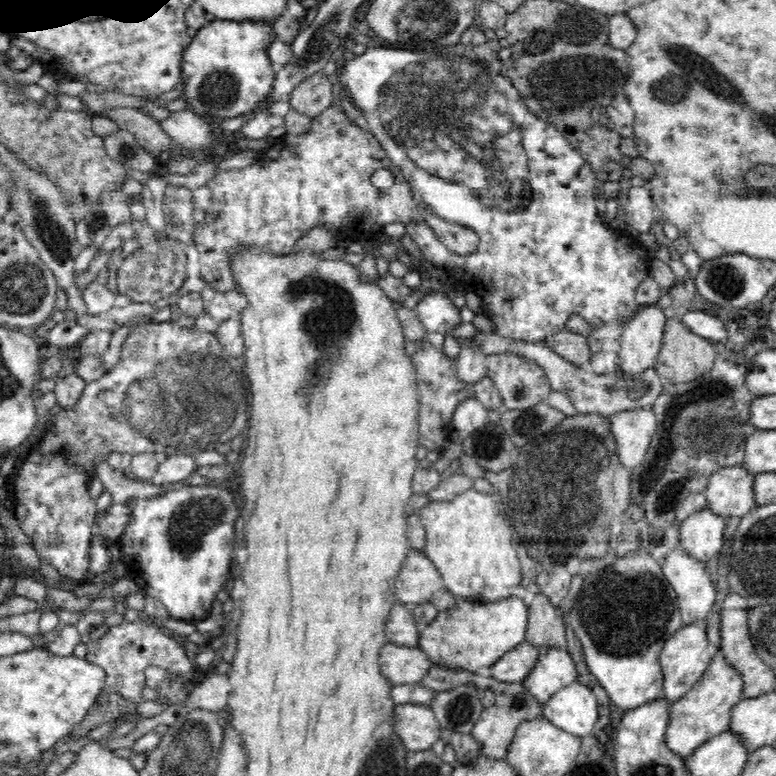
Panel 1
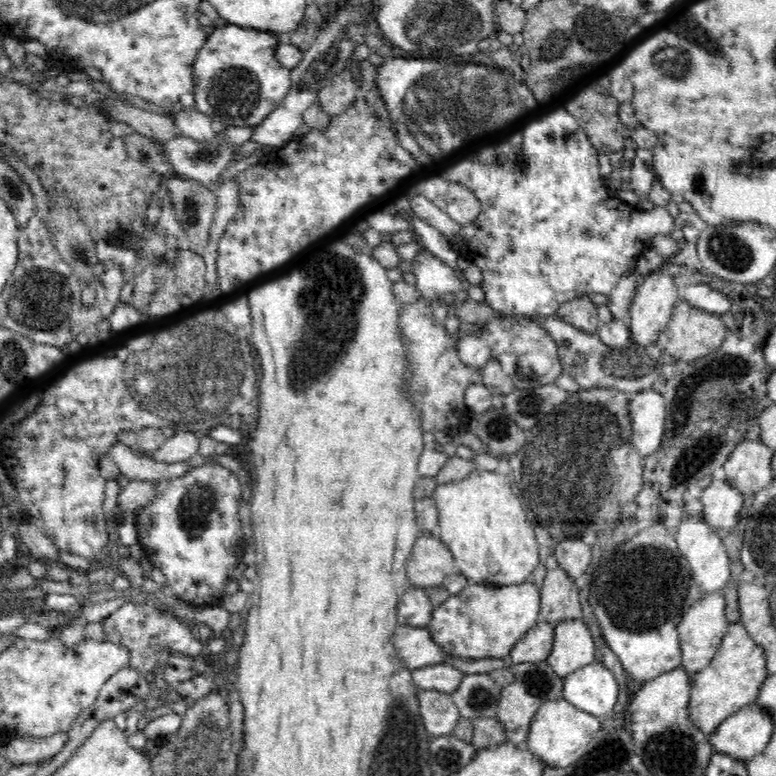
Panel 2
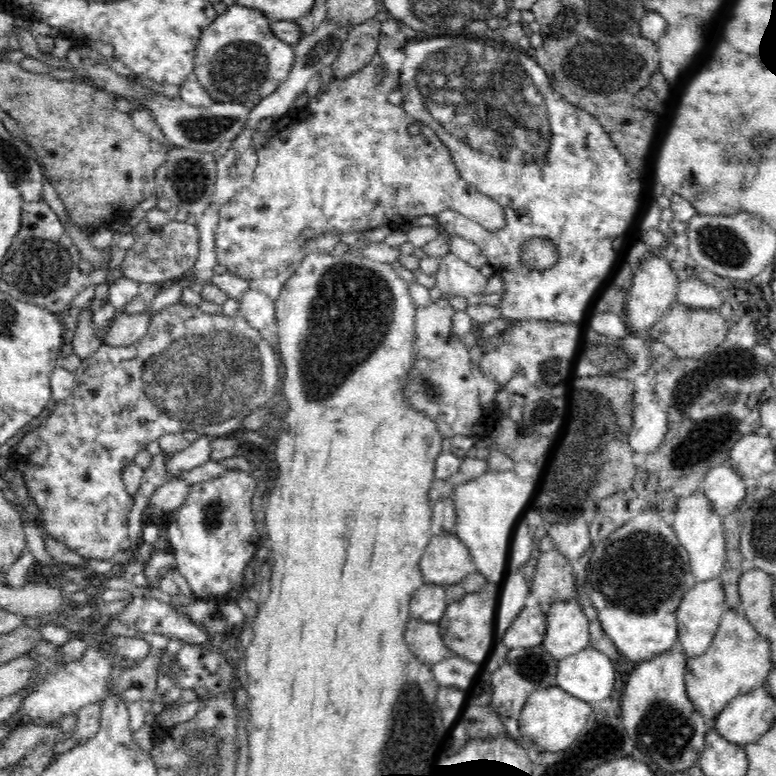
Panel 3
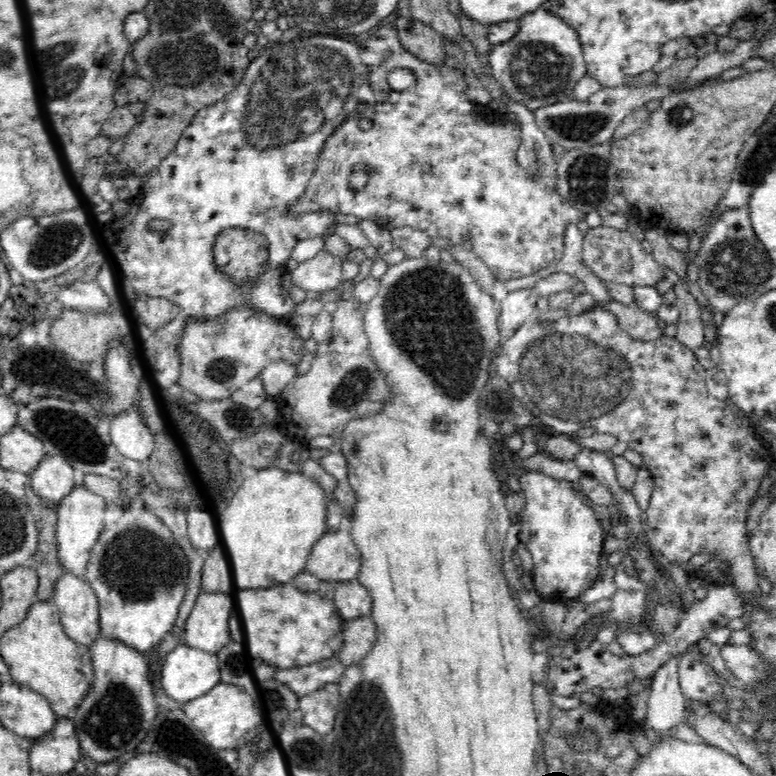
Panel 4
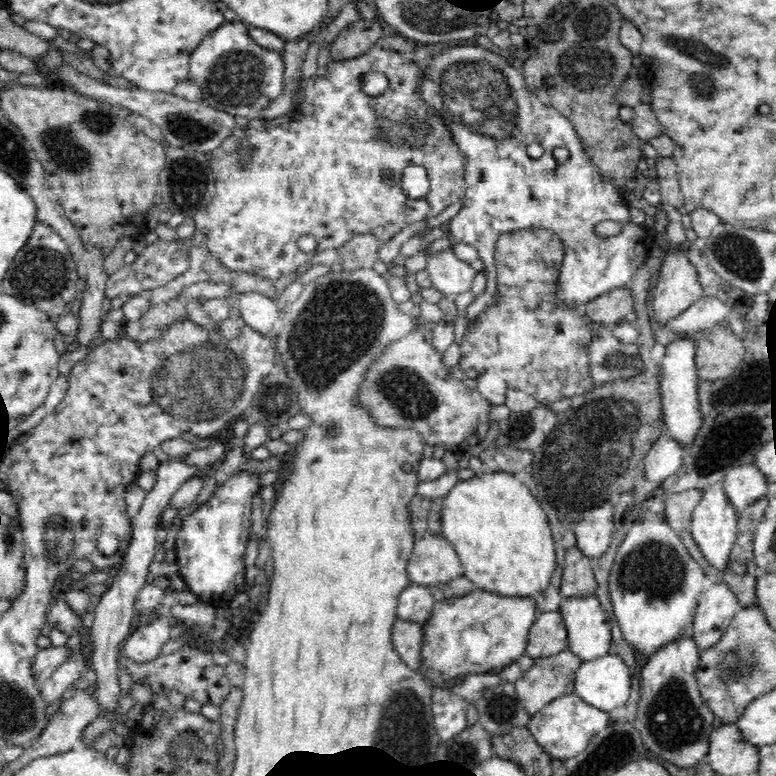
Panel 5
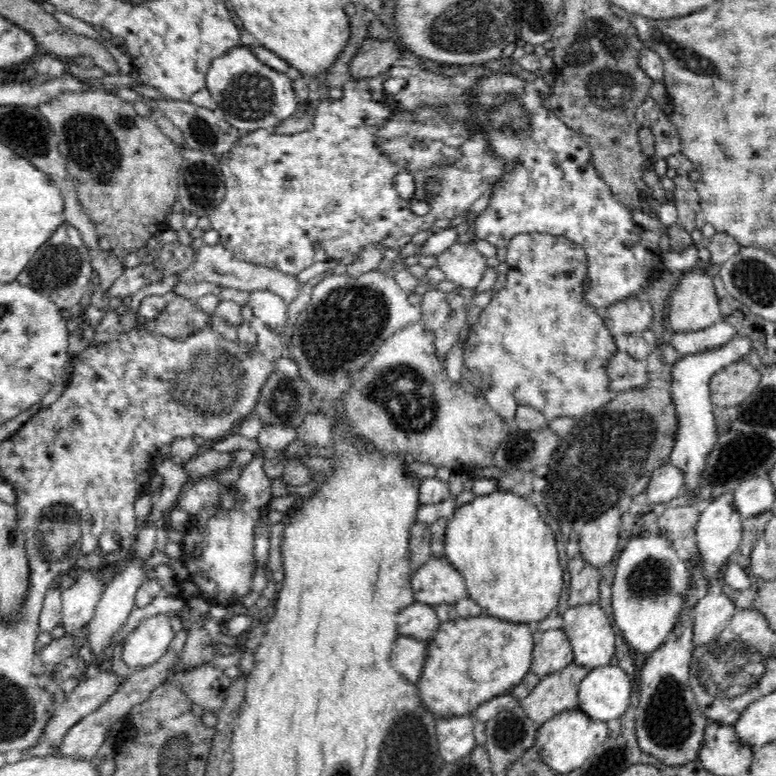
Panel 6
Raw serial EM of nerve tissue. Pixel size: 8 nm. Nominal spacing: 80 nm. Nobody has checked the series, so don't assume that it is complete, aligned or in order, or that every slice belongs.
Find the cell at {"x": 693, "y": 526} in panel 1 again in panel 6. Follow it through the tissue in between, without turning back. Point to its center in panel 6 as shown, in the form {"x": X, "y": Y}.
{"x": 754, "y": 496}

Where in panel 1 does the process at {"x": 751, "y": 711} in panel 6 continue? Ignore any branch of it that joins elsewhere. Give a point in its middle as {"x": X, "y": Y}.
{"x": 719, "y": 762}

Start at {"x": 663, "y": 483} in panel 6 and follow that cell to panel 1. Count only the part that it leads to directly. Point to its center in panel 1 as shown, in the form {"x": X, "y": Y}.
{"x": 633, "y": 429}

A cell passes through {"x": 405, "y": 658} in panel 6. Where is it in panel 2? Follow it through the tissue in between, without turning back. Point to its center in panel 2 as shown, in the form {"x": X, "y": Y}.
{"x": 414, "y": 645}

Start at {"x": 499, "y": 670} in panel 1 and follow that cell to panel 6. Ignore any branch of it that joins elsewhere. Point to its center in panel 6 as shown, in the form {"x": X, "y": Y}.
{"x": 553, "y": 652}

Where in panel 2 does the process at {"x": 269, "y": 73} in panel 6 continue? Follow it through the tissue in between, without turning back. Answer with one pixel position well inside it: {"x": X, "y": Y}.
{"x": 237, "y": 81}

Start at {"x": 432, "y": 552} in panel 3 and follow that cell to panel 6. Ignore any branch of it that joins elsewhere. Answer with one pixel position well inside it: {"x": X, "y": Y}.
{"x": 438, "y": 582}

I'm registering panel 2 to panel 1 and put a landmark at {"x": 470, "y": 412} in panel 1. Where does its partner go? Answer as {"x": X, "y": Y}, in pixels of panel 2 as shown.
{"x": 479, "y": 389}

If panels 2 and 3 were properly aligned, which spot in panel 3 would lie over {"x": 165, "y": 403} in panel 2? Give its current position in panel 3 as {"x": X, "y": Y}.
{"x": 185, "y": 408}

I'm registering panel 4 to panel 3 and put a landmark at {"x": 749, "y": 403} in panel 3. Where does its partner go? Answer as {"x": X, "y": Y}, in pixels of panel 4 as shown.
{"x": 30, "y": 402}

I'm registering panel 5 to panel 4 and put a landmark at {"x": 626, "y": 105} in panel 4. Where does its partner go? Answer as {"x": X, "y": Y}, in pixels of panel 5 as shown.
{"x": 151, "y": 111}

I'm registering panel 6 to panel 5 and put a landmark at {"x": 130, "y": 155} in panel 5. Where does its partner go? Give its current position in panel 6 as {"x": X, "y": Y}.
{"x": 151, "y": 156}

